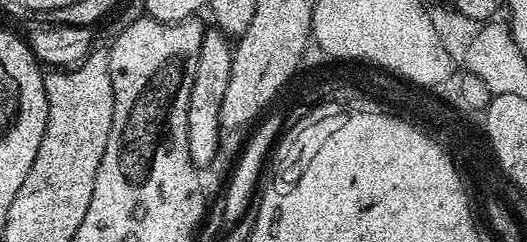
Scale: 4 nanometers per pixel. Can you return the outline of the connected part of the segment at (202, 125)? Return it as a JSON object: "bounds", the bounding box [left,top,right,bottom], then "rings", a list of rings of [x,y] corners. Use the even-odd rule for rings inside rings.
{"bounds":[188,30,232,165],"rings":[[[217,30],[203,31],[200,42],[200,62],[196,62],[196,78],[192,82],[192,94],[188,98],[188,150],[195,165],[210,164],[218,156],[218,143],[224,129],[220,122],[220,108],[224,102],[224,90],[228,90],[228,78],[232,74],[231,37]]]}

